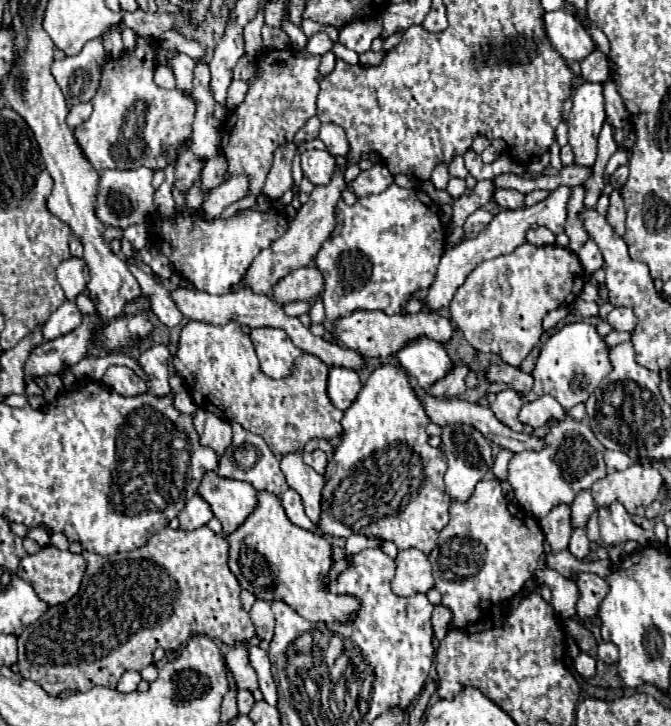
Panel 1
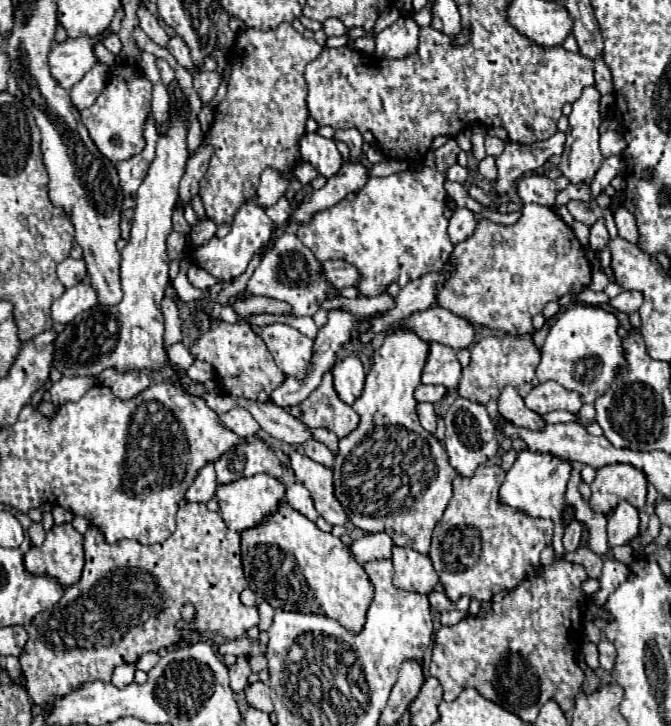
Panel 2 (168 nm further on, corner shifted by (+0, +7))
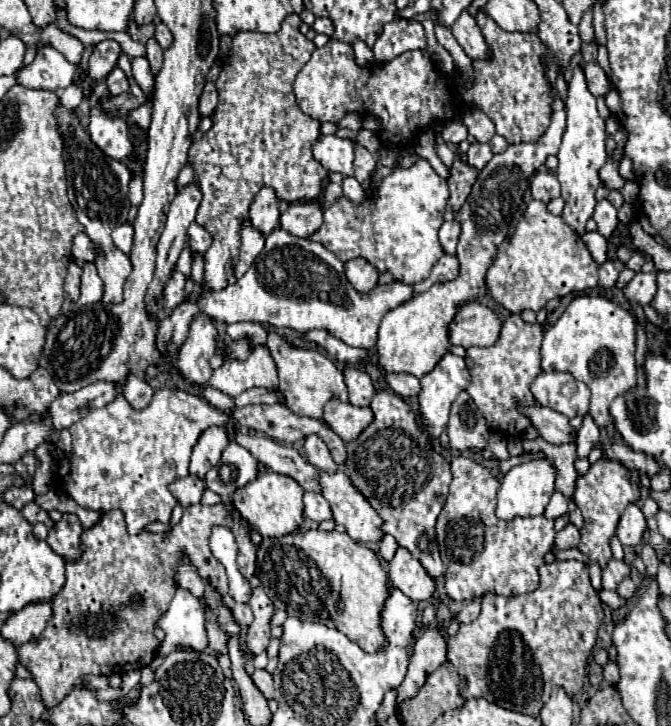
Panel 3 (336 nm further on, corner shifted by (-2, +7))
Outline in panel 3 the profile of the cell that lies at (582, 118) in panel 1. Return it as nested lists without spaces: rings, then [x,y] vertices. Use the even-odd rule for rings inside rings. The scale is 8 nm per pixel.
[[[576,67],[572,81],[568,85],[568,121],[566,121],[566,131],[562,137],[562,145],[558,151],[558,169],[556,169],[556,177],[562,185],[562,199],[566,201],[564,211],[562,211],[562,219],[578,233],[584,235],[584,225],[586,221],[592,217],[594,213],[594,193],[600,185],[598,179],[598,171],[600,167],[606,163],[606,147],[604,147],[604,121],[598,115],[596,109],[596,97],[588,91],[582,69]]]

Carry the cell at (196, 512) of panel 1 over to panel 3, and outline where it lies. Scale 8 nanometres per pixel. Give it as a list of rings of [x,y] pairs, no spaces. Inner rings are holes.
[[[218,427],[206,429],[206,433],[202,433],[202,437],[198,439],[198,445],[194,447],[194,453],[190,459],[190,475],[204,479],[206,473],[214,465],[218,465],[220,455],[228,443],[230,439],[224,429],[218,429]]]

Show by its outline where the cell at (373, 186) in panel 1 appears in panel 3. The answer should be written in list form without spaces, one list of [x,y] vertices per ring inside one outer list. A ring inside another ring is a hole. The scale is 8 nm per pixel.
[[[322,199],[298,201],[280,215],[280,227],[296,237],[310,237],[322,225]]]

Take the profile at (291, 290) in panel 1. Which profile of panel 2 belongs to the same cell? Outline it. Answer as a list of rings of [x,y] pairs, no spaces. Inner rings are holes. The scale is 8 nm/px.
[[[336,259],[336,261],[324,261],[322,267],[324,267],[326,279],[334,287],[338,287],[338,289],[356,287],[358,281],[360,281],[358,269],[354,265],[350,265],[350,263],[346,263],[346,261],[340,261],[340,259]]]

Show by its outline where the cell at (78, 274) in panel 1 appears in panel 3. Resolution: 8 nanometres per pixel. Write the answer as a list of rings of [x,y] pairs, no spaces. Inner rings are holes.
[[[72,261],[68,267],[68,275],[64,279],[64,291],[68,293],[68,297],[72,301],[76,301],[78,293],[80,293],[80,275],[82,275],[82,269]]]

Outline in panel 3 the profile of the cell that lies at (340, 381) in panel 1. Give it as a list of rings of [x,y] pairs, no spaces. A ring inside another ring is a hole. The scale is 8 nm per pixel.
[[[346,365],[344,367],[344,381],[348,387],[350,403],[358,405],[358,407],[368,407],[370,399],[374,395],[374,383],[372,383],[370,375],[354,365]]]

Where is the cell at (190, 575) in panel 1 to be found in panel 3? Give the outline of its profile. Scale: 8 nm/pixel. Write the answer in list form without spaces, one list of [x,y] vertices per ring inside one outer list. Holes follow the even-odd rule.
[[[222,503],[188,505],[182,519],[164,533],[128,535],[118,511],[104,513],[94,527],[82,533],[84,553],[76,563],[66,563],[66,585],[52,601],[52,619],[40,637],[18,647],[18,659],[38,685],[46,709],[56,707],[74,687],[84,685],[86,675],[124,675],[154,659],[160,647],[154,629],[174,597],[178,563],[184,557],[198,569],[202,581],[208,581],[220,593],[238,625],[252,623],[252,609],[230,597],[226,571],[210,551],[212,527],[228,527],[234,533],[242,561],[240,573],[250,579],[256,569],[250,529],[236,521]]]

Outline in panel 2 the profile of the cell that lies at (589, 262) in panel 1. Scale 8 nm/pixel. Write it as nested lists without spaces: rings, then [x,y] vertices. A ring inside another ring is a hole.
[[[598,219],[592,227],[590,227],[590,247],[594,251],[600,251],[606,247],[606,243],[610,241],[608,237],[608,229],[604,225],[604,219]]]

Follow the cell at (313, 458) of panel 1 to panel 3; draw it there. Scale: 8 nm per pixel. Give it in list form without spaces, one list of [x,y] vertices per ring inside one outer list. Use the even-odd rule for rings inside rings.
[[[310,435],[306,437],[306,443],[304,443],[304,451],[306,451],[306,459],[310,465],[318,467],[320,471],[326,471],[326,473],[334,473],[338,469],[338,465],[334,463],[326,443],[318,437],[318,435]]]

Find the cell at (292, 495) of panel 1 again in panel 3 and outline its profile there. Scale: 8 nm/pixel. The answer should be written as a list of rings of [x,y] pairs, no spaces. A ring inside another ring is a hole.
[[[304,493],[304,517],[318,523],[324,519],[332,519],[328,501],[320,493]]]

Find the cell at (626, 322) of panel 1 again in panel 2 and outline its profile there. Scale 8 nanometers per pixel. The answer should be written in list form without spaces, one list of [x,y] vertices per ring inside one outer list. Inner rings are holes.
[[[622,291],[618,297],[610,299],[610,305],[618,311],[624,311],[624,313],[632,313],[632,311],[638,311],[640,305],[642,305],[644,297],[640,291]]]

